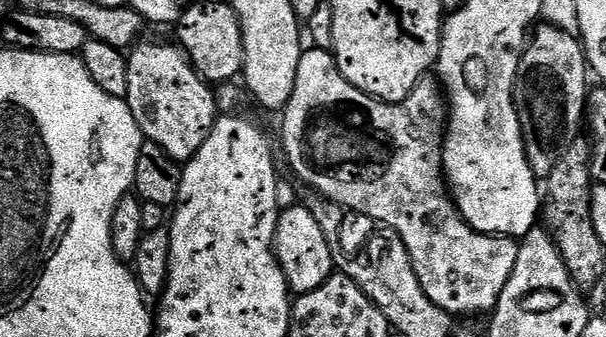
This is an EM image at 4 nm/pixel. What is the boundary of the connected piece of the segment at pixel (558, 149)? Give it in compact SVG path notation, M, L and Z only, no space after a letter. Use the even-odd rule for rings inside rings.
M549 24L539 25L533 31L518 65L514 107L520 120L528 164L538 180L550 177L560 156L564 156L579 137L578 129L581 126L583 129L588 97L586 74L586 52L575 35Z

